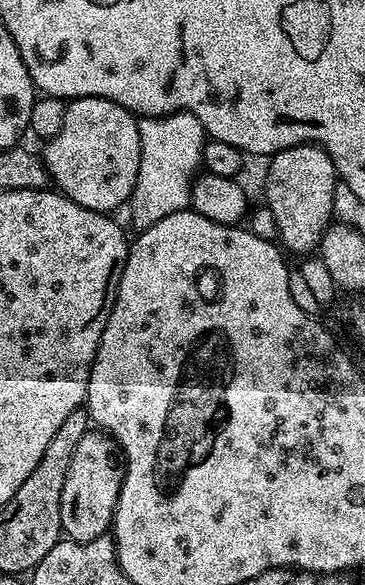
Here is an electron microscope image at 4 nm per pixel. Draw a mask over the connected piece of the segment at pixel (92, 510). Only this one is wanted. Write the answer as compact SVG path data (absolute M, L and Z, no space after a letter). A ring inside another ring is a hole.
M89 429L78 441L78 449L74 449L66 485L62 485L61 532L74 542L93 541L109 534L123 480L124 468L116 440L99 429Z

